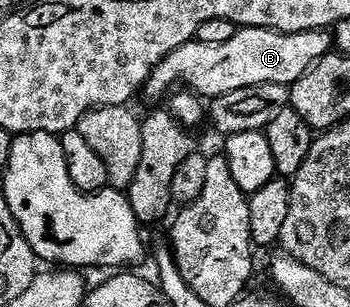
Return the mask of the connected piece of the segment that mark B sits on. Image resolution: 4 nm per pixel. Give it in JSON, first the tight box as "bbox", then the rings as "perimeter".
{"bbox":[142,27,333,101],"perimeter":[[[242,27],[222,45],[193,41],[174,49],[157,65],[142,91],[145,96],[148,94],[152,99],[163,100],[173,89],[181,87],[211,101],[219,95],[234,93],[234,89],[246,89],[250,85],[291,85],[297,83],[333,47],[333,36],[327,30],[287,35],[270,29]]]}

